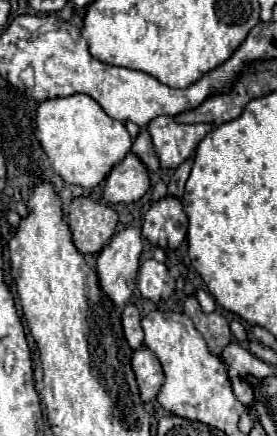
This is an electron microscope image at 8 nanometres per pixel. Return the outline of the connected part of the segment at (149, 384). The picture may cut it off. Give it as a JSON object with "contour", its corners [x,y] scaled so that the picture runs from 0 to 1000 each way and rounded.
{"contour":[[[502,798],[487,803],[480,821],[473,821],[473,844],[480,844],[480,858],[495,867],[495,881],[502,881],[502,904],[509,904],[509,917],[516,922],[538,922],[567,908],[574,890],[588,885],[588,844],[567,826],[567,817],[538,803],[538,798]]]}

